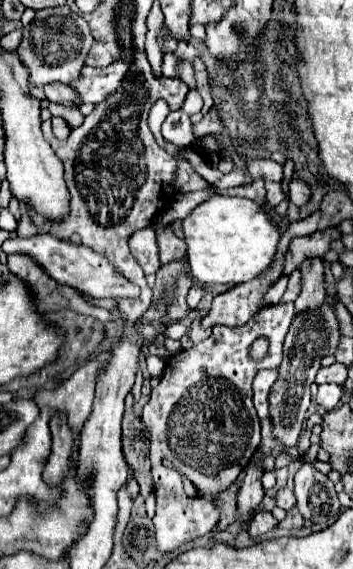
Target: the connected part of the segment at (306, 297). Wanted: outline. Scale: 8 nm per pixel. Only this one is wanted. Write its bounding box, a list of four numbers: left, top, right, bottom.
[295,257,325,313]

